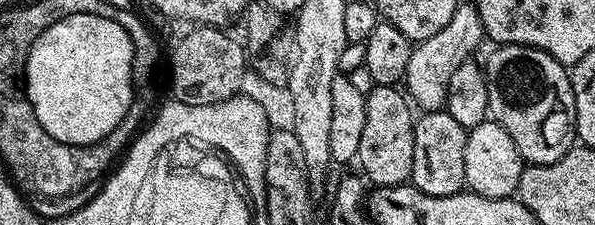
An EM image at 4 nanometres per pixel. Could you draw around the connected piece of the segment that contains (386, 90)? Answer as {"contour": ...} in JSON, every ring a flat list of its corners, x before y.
{"contour":[[377,85,371,89,366,94,366,125,362,127,362,140,358,144,355,161,360,162,364,169,363,177,373,187,405,185,411,179,414,168,416,118,412,114,413,107,403,89]]}

